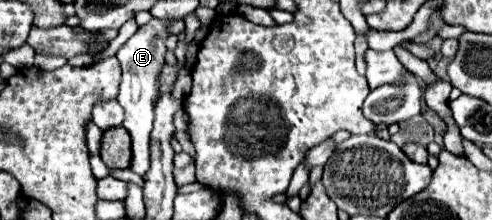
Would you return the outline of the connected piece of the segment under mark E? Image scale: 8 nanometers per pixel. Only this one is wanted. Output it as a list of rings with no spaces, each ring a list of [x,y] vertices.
[[[152,18],[148,24],[138,26],[138,32],[126,44],[122,44],[122,48],[116,54],[116,58],[122,64],[122,80],[120,80],[120,90],[118,90],[116,100],[126,112],[122,126],[128,130],[132,138],[130,170],[142,178],[150,168],[148,146],[150,146],[150,132],[154,124],[154,106],[156,106],[156,100],[160,98],[160,72],[166,64],[164,54],[166,54],[166,40],[170,36],[168,32],[170,24],[172,24],[170,20]]]

